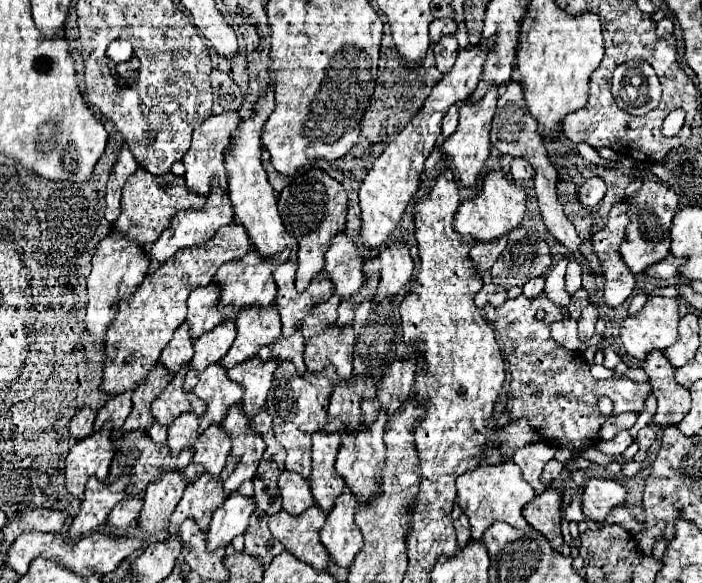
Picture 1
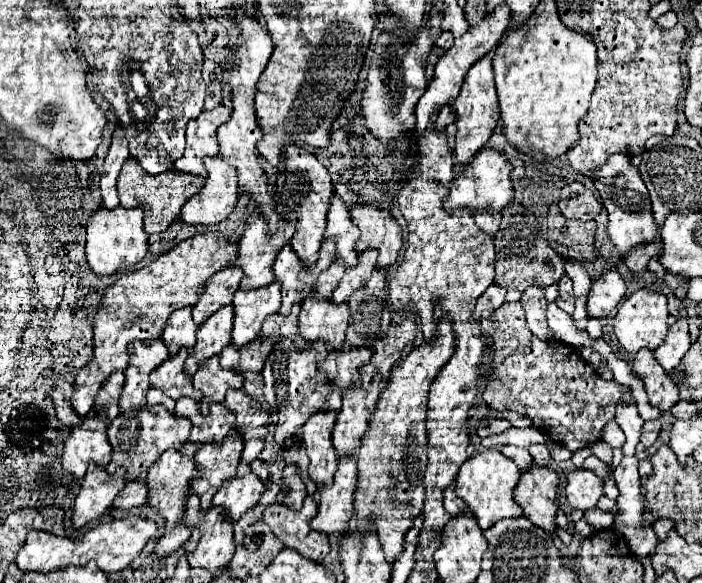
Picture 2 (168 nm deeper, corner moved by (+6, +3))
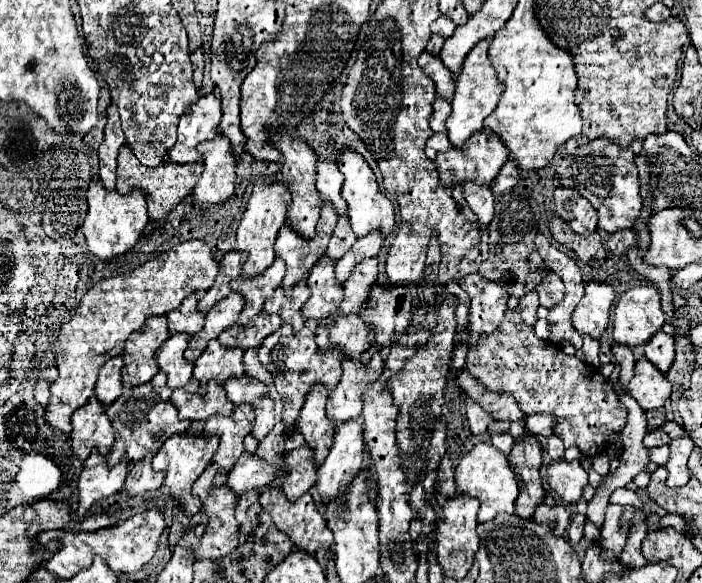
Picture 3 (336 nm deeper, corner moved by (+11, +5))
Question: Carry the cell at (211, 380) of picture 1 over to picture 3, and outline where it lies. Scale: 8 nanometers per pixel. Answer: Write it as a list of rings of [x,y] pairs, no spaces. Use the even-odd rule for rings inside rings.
[[[210,340],[202,356],[194,362],[194,378],[200,382],[200,388],[206,388],[208,380],[224,384],[228,378],[244,374],[242,348],[224,348],[218,340]]]

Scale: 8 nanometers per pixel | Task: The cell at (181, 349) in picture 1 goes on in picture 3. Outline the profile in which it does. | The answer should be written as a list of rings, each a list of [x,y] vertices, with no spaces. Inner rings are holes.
[[[196,292],[192,296],[188,296],[176,310],[168,312],[168,330],[170,334],[178,334],[178,332],[186,332],[190,336],[194,336],[196,332],[202,330],[204,326],[204,314],[198,312],[198,300],[204,296],[204,292]]]

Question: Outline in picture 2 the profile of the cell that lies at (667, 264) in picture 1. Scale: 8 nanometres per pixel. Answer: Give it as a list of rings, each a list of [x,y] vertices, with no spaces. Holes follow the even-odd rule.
[[[651,242],[651,244],[645,244],[643,248],[641,246],[635,246],[629,256],[625,258],[625,264],[631,272],[645,272],[649,268],[649,260],[653,256],[661,256],[661,244],[659,242]]]

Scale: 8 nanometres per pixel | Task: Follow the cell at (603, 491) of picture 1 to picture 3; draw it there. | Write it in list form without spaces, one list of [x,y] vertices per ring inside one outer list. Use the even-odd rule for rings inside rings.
[[[578,460],[550,462],[546,476],[548,476],[550,488],[558,492],[560,500],[566,504],[578,502],[582,498],[582,488],[588,484],[588,474]]]

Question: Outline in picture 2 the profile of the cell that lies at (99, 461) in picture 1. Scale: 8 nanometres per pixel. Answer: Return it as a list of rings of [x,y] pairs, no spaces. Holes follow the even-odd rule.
[[[91,410],[87,418],[75,426],[65,442],[63,450],[63,470],[75,480],[81,480],[87,472],[89,462],[97,466],[107,466],[111,460],[111,446],[107,440],[107,422],[105,416],[97,410]]]

